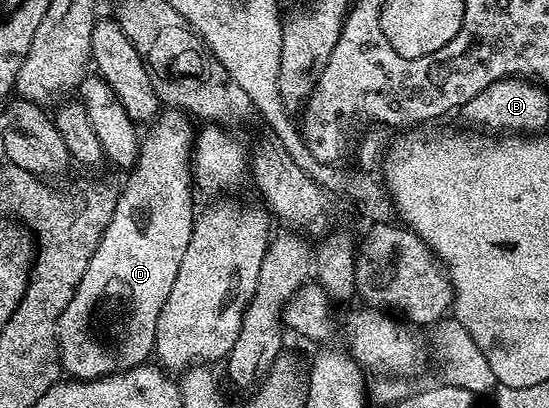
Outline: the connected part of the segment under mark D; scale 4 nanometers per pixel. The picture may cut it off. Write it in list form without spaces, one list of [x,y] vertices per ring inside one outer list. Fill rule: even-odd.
[[[163,111],[156,116],[151,129],[146,134],[142,134],[138,157],[135,160],[134,169],[130,170],[127,186],[115,197],[115,210],[113,219],[109,227],[105,227],[105,235],[101,235],[101,243],[97,243],[97,251],[93,251],[93,259],[89,259],[89,267],[85,267],[85,275],[81,275],[81,283],[69,299],[69,307],[59,317],[59,327],[57,336],[59,339],[59,363],[62,372],[68,378],[77,381],[95,381],[99,377],[112,377],[115,373],[124,373],[127,369],[132,369],[144,364],[152,356],[155,347],[155,332],[157,331],[157,315],[161,315],[161,307],[165,307],[165,298],[177,279],[177,270],[181,268],[181,258],[185,256],[185,247],[189,247],[189,235],[195,226],[196,210],[191,210],[191,193],[193,194],[193,178],[191,175],[191,155],[193,152],[193,128],[186,116],[179,111]]]

